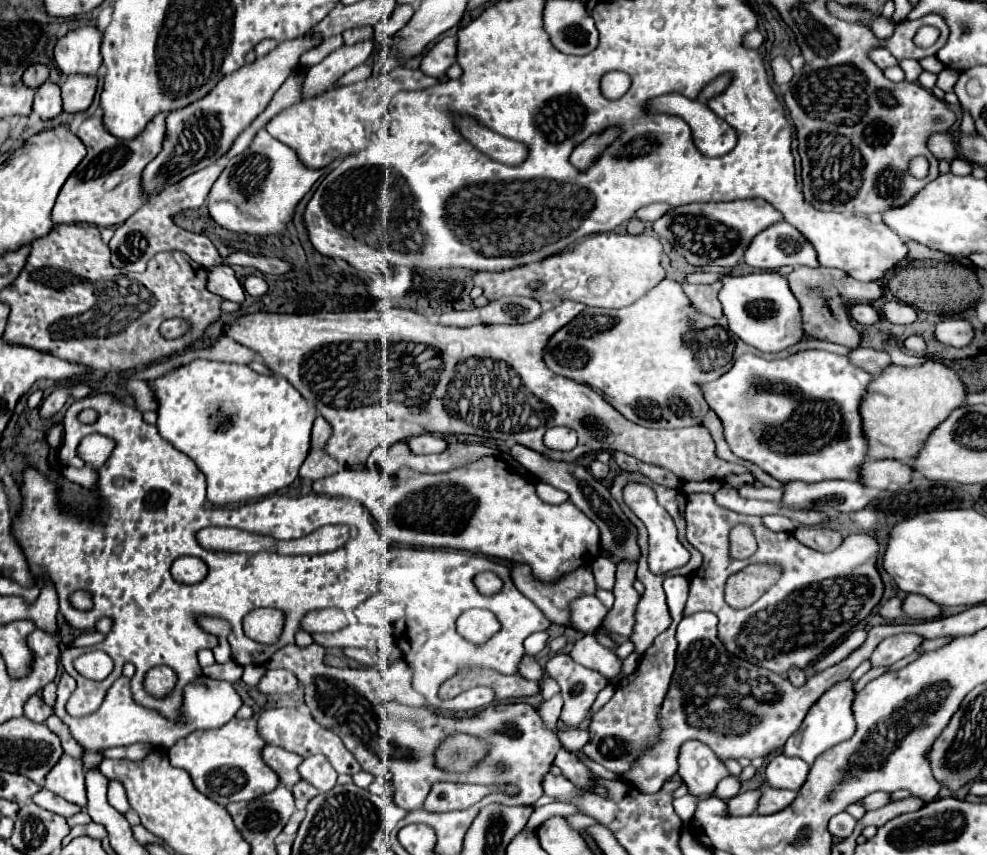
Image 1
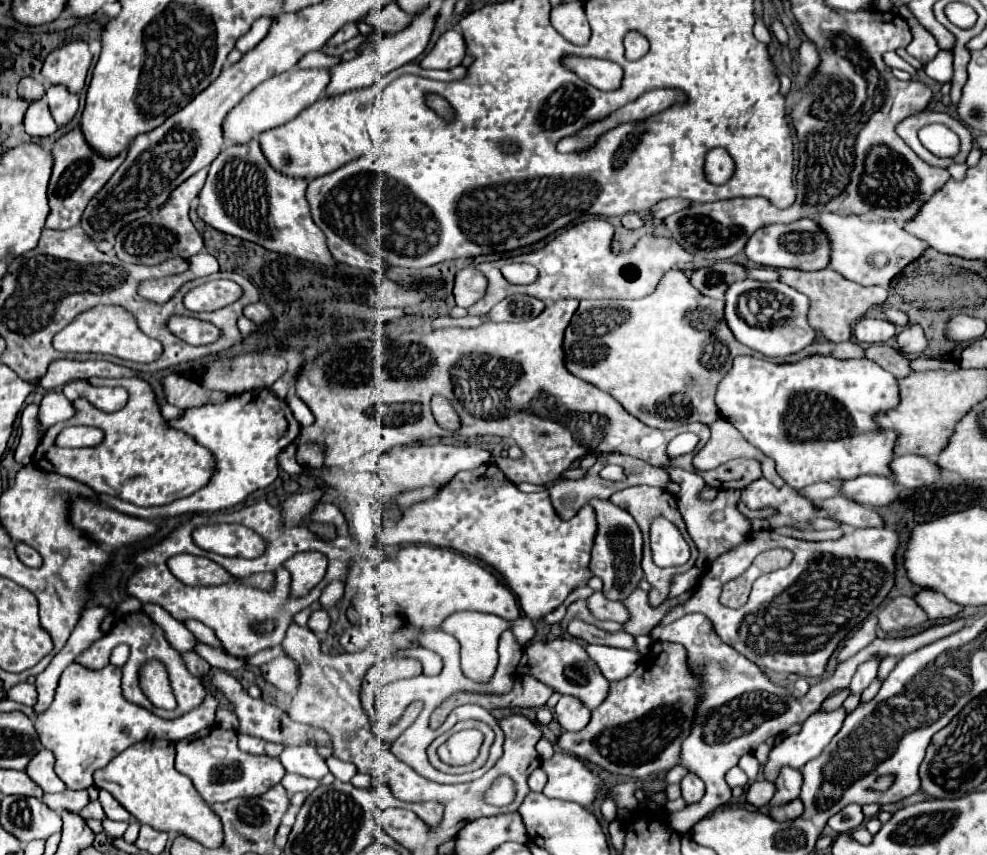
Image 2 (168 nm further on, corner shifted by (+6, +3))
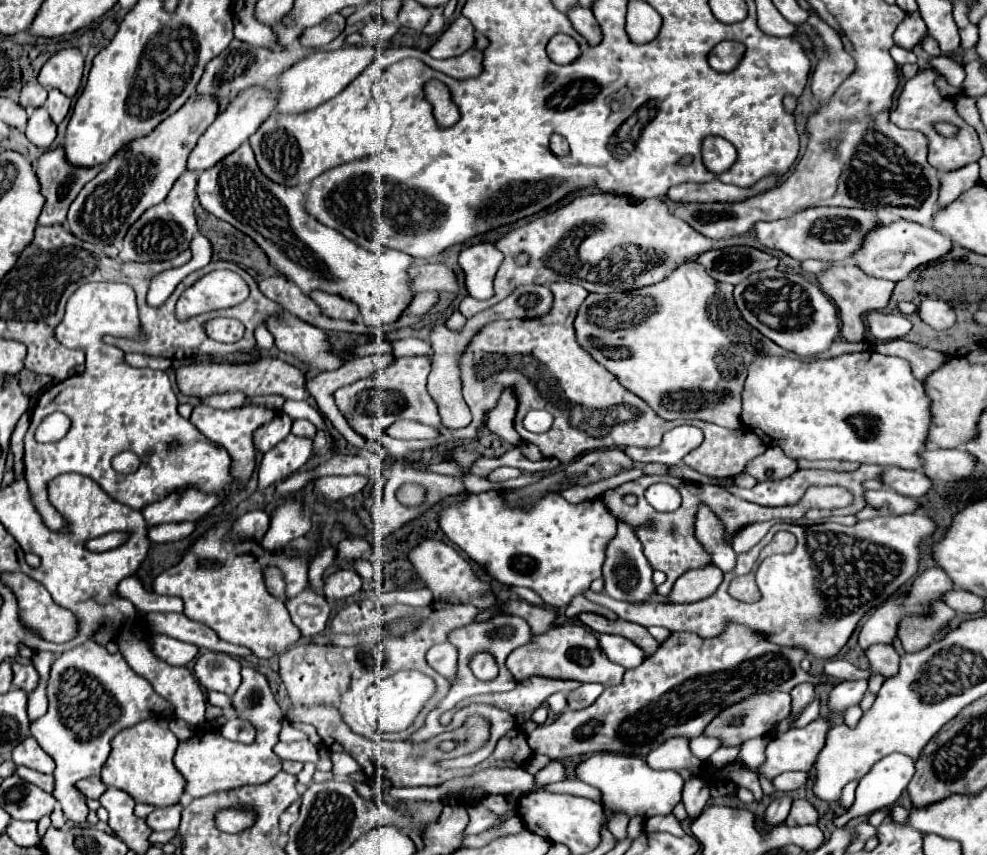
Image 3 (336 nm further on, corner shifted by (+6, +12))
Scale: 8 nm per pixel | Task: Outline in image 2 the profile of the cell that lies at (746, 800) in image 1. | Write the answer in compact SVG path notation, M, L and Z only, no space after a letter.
M758 780L758 782L752 782L746 790L746 802L756 806L756 808L762 808L770 802L772 794L774 794L774 784L768 782L768 780Z

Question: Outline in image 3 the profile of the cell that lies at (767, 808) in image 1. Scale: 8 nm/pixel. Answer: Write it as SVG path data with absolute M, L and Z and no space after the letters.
M800 799L792 803L792 811L786 819L786 825L796 827L796 825L816 825L818 823L818 811L814 809L812 803Z

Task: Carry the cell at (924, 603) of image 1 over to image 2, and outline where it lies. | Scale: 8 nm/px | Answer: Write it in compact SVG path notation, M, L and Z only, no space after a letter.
M920 590L918 594L914 594L914 600L916 600L916 604L920 604L920 608L924 608L924 612L928 614L930 620L950 620L962 608L932 590Z

